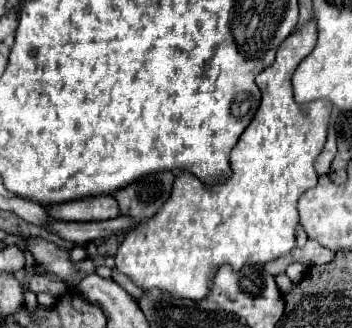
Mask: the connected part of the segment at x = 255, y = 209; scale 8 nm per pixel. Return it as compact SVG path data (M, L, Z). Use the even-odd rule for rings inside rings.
M311 20L301 30L295 30L281 44L275 62L257 76L257 86L263 98L251 124L241 134L239 144L235 144L235 148L231 150L233 176L227 182L205 186L193 174L181 172L175 178L171 198L163 204L161 212L125 234L125 240L115 254L115 268L123 272L135 286L139 286L141 290L149 290L149 286L153 286L177 298L203 300L209 294L209 284L213 282L217 268L221 268L223 264L229 264L235 272L239 272L243 266L263 266L289 254L295 248L295 232L299 226L297 200L303 192L317 184L319 174L315 170L315 160L325 144L331 116L331 106L327 100L317 100L309 104L297 104L293 100L291 76L301 64L301 60L313 50L315 40L317 28Z

